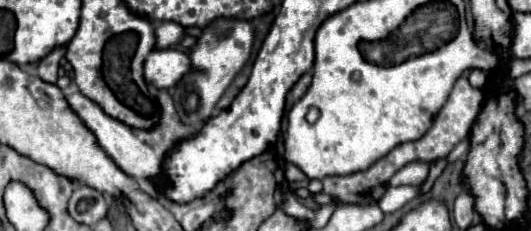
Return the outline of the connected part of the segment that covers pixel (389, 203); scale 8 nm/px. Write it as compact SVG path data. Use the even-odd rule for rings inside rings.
M400 185L400 187L388 187L384 197L378 201L380 209L384 213L394 213L408 201L412 201L420 193L420 185Z

